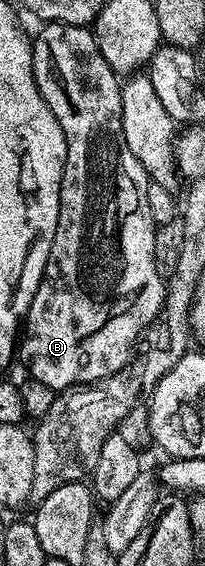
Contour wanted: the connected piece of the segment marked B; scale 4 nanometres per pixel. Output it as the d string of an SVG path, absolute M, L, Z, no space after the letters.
M46 22L40 27L42 30L38 32L37 38L32 39L33 43L33 75L35 76L35 84L39 88L39 92L43 96L43 100L47 100L47 108L51 108L51 112L55 112L55 120L59 120L59 128L63 128L63 136L67 140L67 160L63 168L63 180L61 181L61 191L59 192L59 220L55 228L55 236L51 240L51 252L47 256L47 264L45 265L45 274L41 277L39 288L35 292L35 296L29 305L29 311L25 313L23 319L23 333L19 338L19 362L26 366L24 369L27 371L28 377L39 380L42 384L47 384L47 388L64 392L70 388L81 388L86 384L99 382L101 379L111 376L129 363L130 357L136 347L137 339L140 338L141 333L150 325L150 323L157 320L162 303L165 302L165 292L167 289L166 279L159 276L159 272L155 268L155 223L152 220L150 205L147 204L147 188L151 181L148 174L145 173L143 164L139 164L139 160L135 160L135 156L131 152L131 148L127 148L127 140L123 136L123 120L121 119L121 87L122 83L119 81L119 75L109 67L107 60L103 60L103 52L97 50L97 38L93 35L92 29L84 26L69 26L65 22Z

